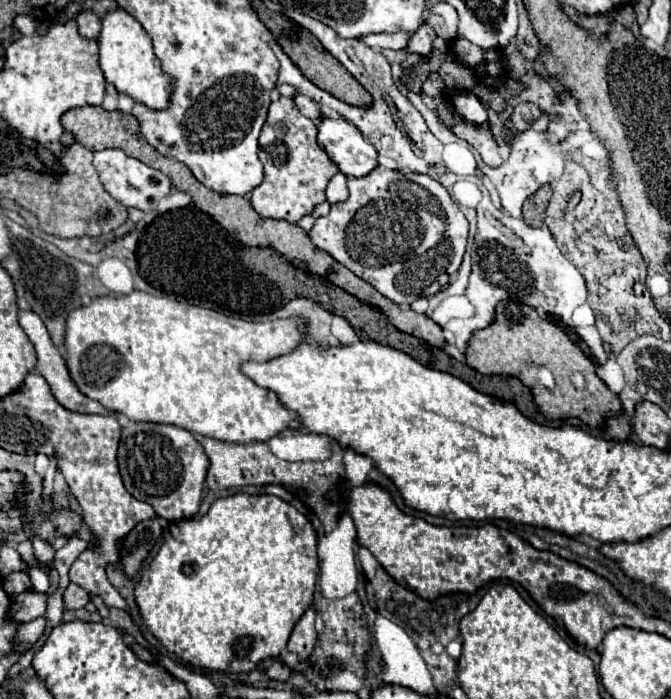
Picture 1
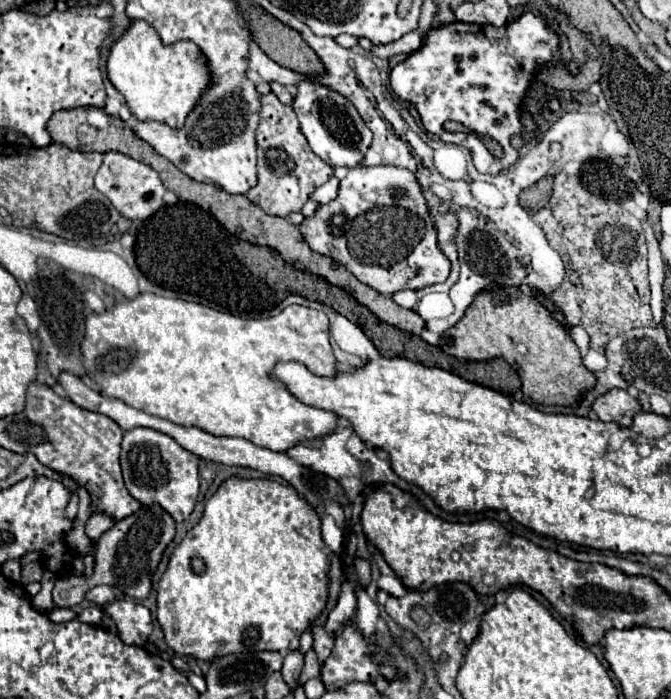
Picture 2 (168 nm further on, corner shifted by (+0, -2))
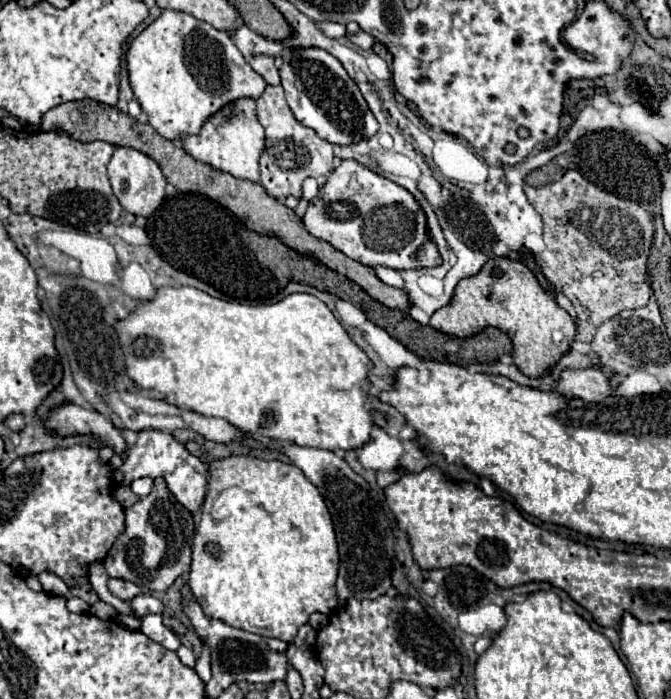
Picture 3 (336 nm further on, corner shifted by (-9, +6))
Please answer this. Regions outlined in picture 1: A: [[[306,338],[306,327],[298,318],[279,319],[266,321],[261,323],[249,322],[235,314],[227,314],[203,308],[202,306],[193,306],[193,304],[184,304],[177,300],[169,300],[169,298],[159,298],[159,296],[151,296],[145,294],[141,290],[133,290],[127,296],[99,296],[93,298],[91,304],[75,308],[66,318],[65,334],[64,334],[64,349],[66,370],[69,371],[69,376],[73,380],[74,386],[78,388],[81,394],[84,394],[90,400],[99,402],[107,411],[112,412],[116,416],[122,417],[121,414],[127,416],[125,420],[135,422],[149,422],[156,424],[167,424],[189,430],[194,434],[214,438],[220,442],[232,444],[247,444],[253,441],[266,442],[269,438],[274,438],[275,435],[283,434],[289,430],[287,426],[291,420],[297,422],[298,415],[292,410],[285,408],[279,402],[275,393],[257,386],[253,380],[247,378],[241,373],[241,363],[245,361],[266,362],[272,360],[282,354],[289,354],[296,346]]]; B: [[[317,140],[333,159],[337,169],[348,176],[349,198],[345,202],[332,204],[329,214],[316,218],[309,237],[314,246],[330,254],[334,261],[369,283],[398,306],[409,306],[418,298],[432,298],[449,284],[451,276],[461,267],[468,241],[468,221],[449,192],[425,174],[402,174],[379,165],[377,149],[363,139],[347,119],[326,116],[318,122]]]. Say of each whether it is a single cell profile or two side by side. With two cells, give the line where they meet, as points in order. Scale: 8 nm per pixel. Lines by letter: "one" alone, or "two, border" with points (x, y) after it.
A: one
B: two, border (380, 165), (364, 176), (348, 177)

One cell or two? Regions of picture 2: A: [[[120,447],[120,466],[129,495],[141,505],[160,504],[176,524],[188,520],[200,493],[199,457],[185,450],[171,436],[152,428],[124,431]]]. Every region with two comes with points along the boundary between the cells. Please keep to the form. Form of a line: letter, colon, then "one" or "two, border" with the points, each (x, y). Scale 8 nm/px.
A: one

